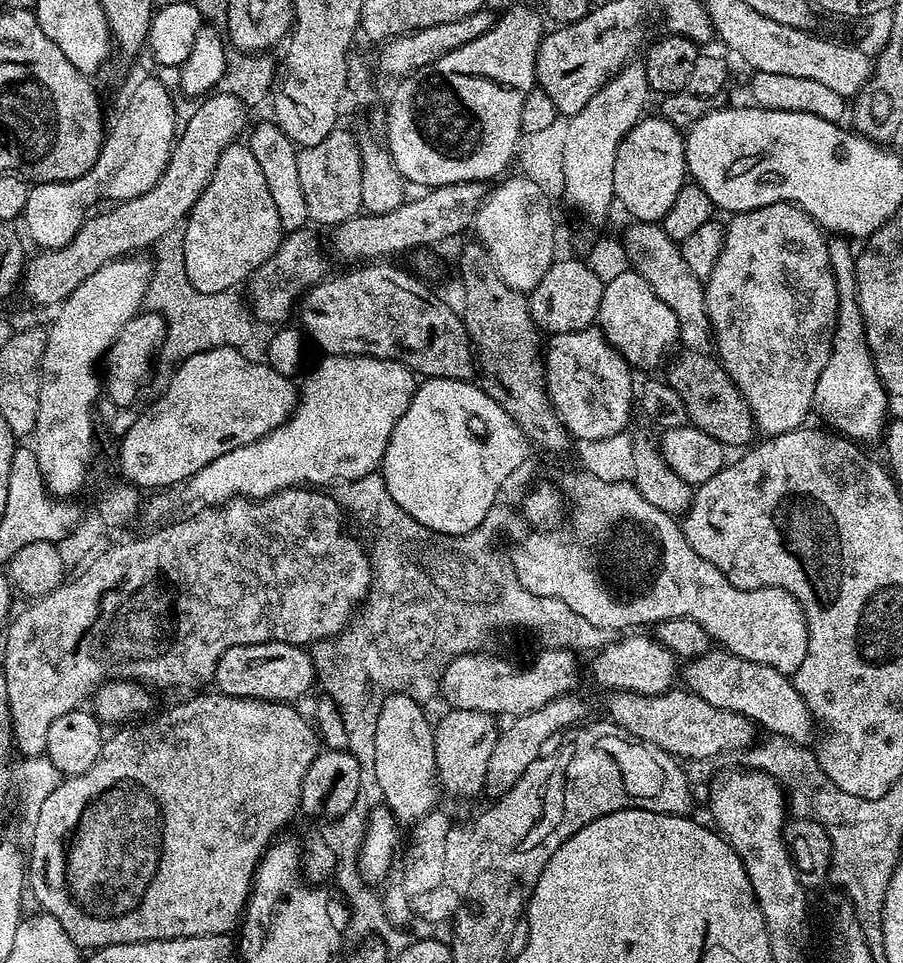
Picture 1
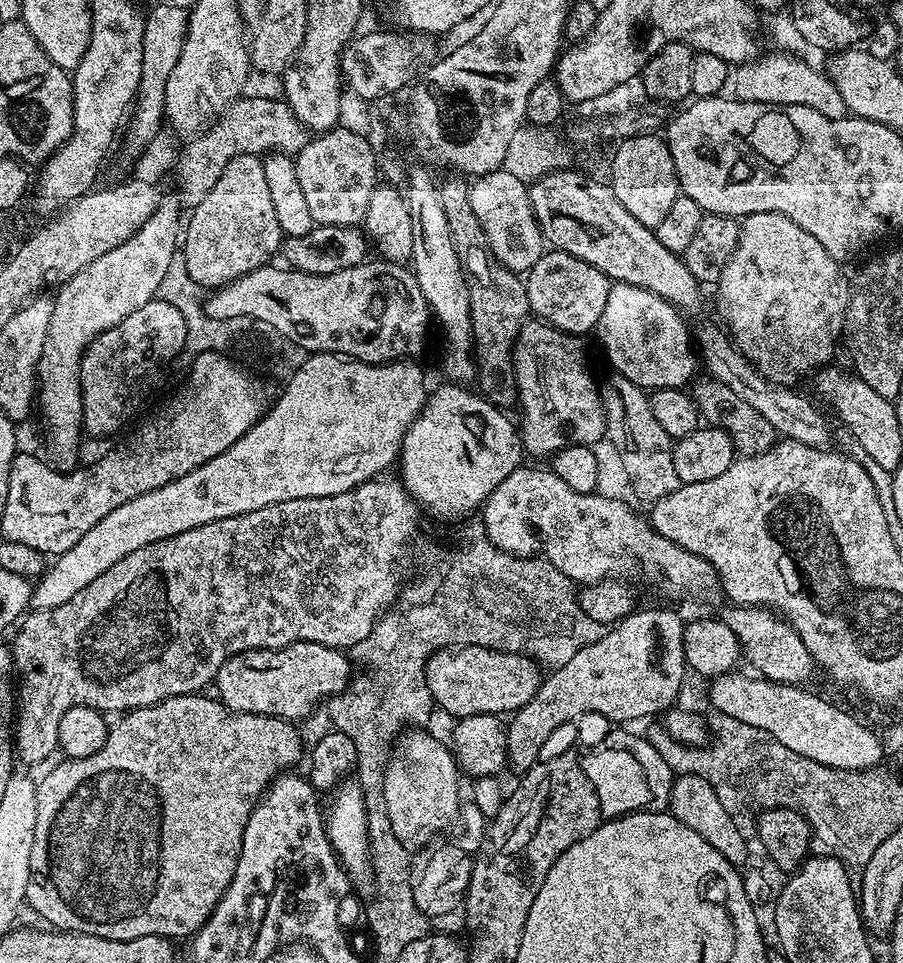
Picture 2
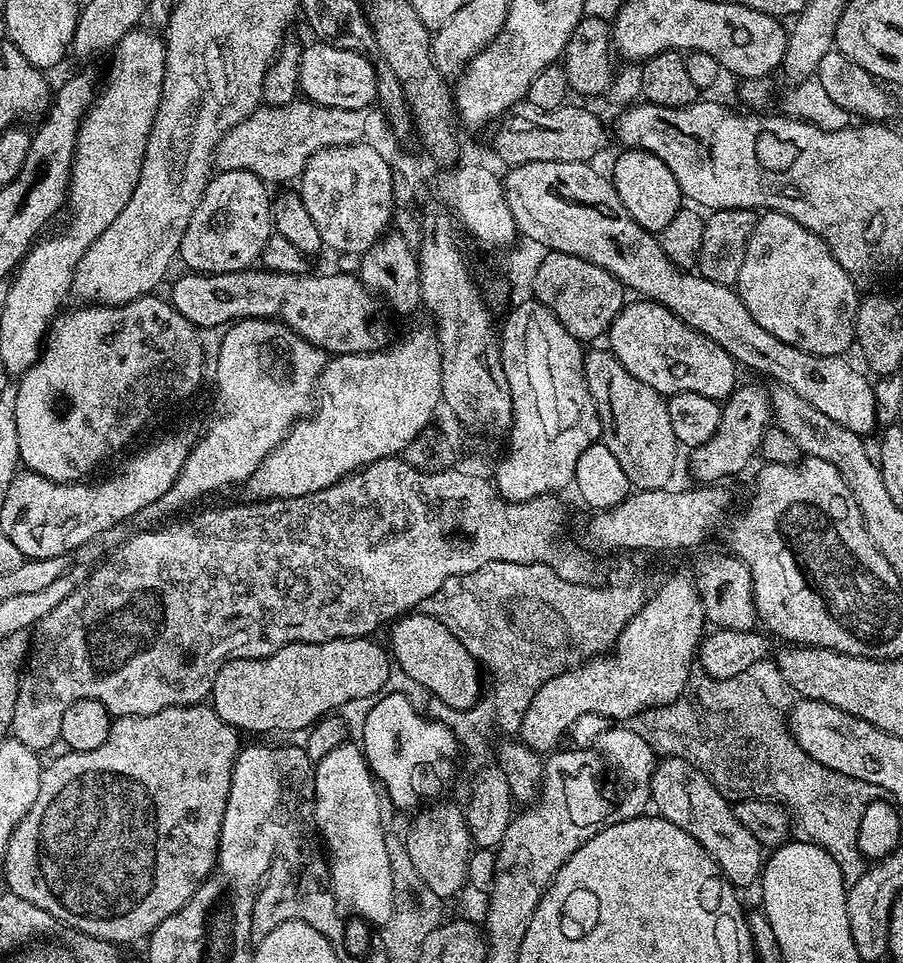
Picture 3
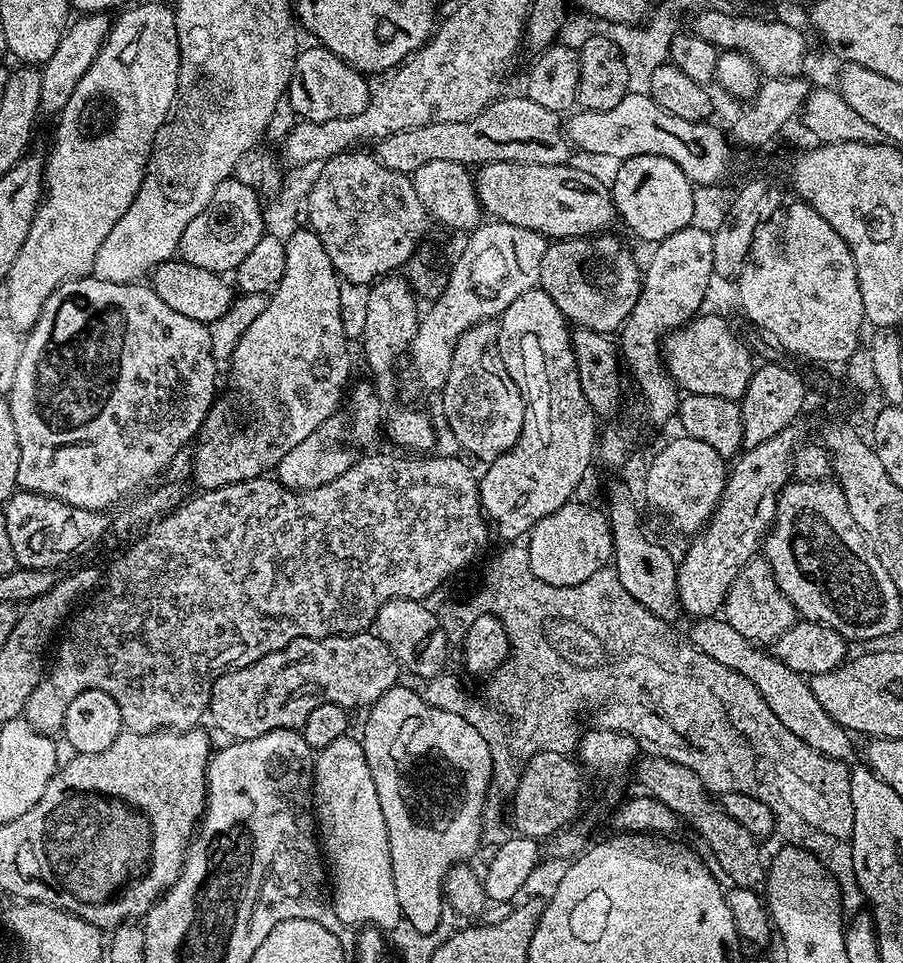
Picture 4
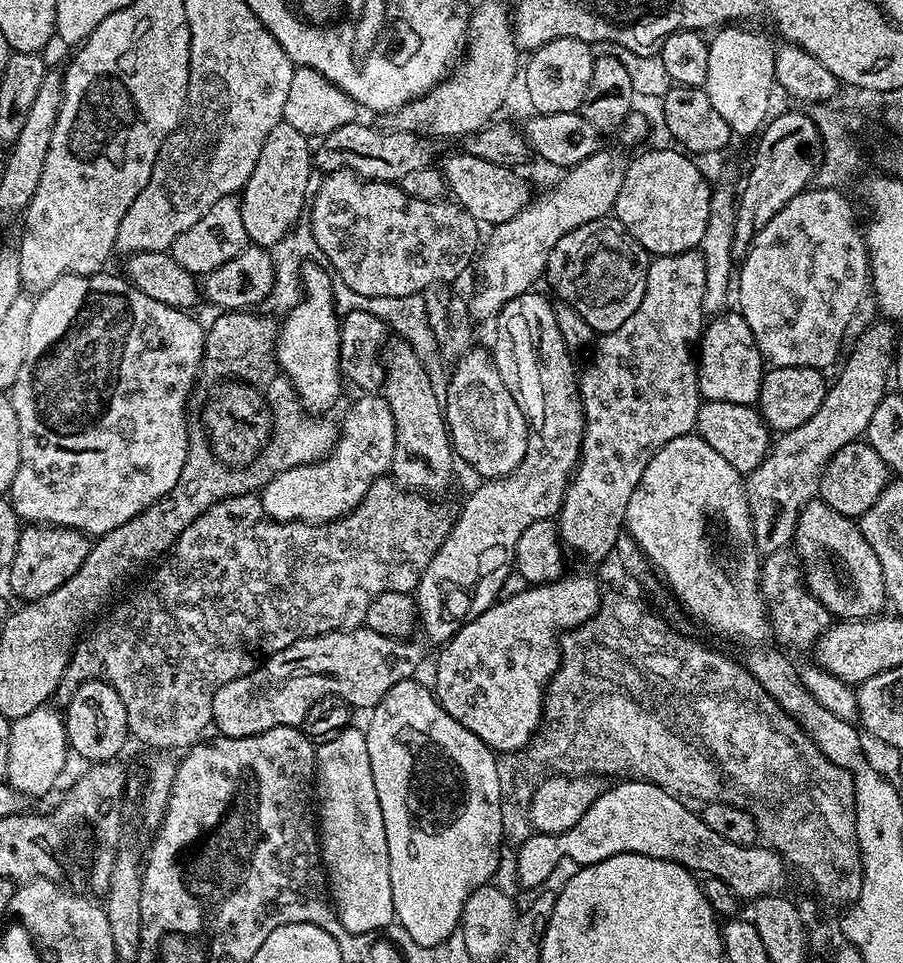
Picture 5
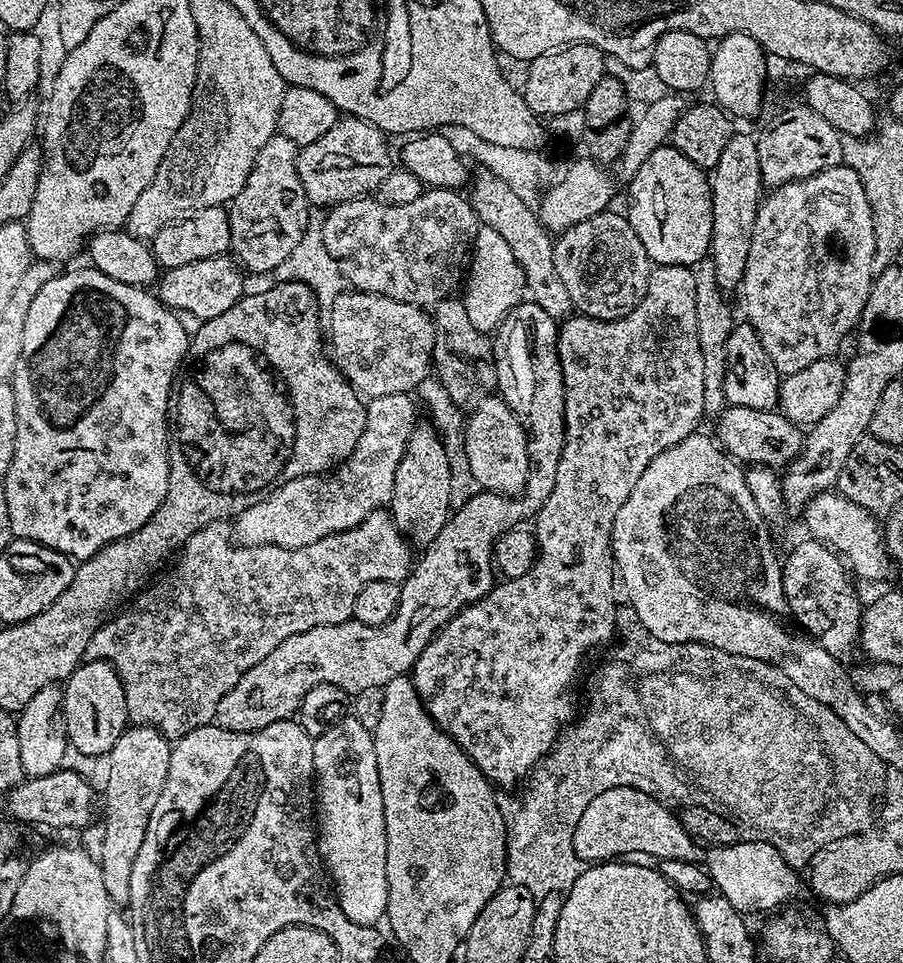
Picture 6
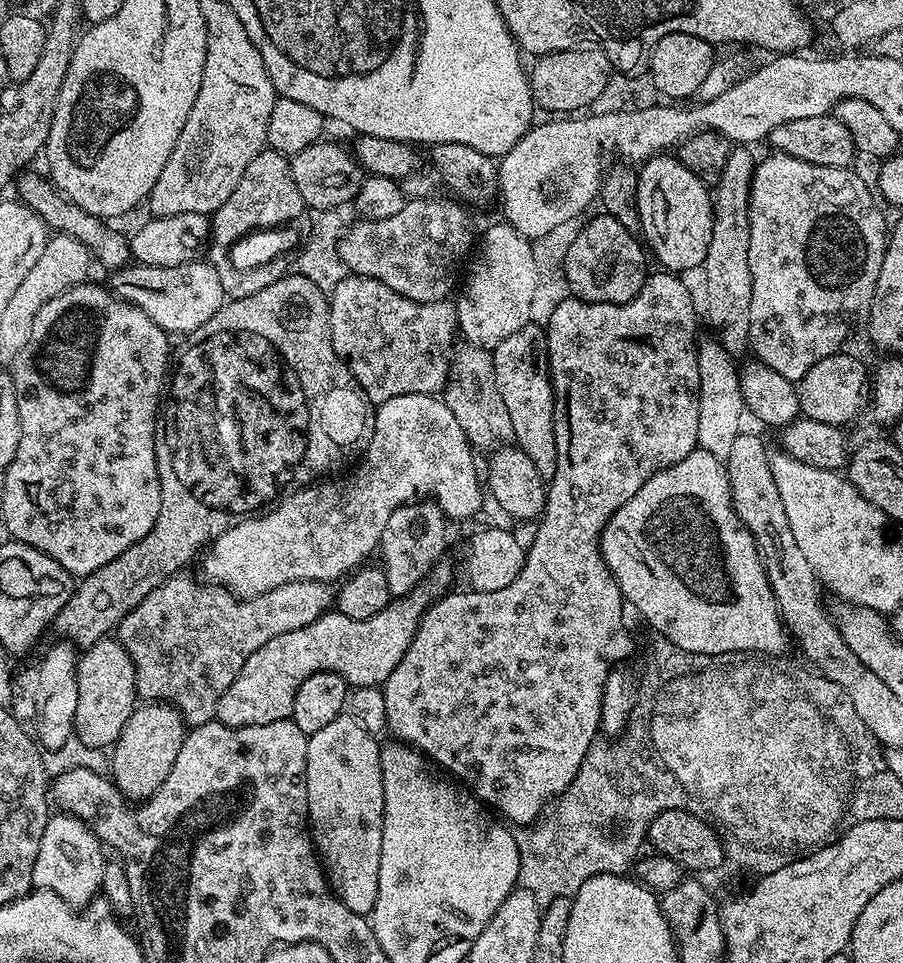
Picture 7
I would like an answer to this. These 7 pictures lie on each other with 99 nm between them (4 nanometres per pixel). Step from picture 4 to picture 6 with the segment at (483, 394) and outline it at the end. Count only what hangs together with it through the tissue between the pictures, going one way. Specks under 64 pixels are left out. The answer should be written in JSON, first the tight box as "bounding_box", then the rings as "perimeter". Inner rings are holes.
{"bounding_box":[464,394,528,498],"perimeter":[[[496,394],[481,395],[471,408],[472,413],[467,413],[464,426],[465,450],[471,473],[485,492],[513,498],[519,496],[528,477],[528,436],[520,420],[512,413],[510,405]]]}

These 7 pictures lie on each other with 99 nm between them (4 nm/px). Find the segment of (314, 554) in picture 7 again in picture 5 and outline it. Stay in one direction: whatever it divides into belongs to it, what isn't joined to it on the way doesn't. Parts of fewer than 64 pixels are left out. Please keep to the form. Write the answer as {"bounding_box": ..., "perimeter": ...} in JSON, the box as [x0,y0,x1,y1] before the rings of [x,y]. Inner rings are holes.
{"bounding_box":[262,394,396,524],"perimeter":[[[360,394],[360,397],[352,404],[352,409],[344,416],[344,421],[339,421],[338,435],[336,437],[336,445],[332,448],[323,459],[315,460],[310,464],[298,464],[293,468],[287,468],[286,471],[280,472],[274,477],[270,483],[262,489],[262,499],[264,501],[264,513],[272,520],[304,520],[307,524],[324,524],[327,520],[337,520],[340,516],[345,516],[347,512],[352,512],[362,502],[362,498],[368,493],[369,484],[373,484],[381,479],[391,469],[392,459],[394,458],[394,442],[396,435],[394,434],[394,414],[390,414],[390,406],[380,394]]]}

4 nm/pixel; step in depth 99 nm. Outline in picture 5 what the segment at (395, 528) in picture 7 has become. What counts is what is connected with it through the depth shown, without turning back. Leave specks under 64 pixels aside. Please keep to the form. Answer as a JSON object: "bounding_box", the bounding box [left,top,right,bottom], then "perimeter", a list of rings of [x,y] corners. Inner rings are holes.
{"bounding_box":[382,338,454,494],"perimeter":[[[401,338],[389,339],[382,353],[384,383],[382,395],[394,414],[394,458],[391,475],[397,484],[409,492],[433,494],[440,492],[454,480],[454,449],[444,421],[444,405],[439,391],[432,388],[425,367],[407,342]]]}

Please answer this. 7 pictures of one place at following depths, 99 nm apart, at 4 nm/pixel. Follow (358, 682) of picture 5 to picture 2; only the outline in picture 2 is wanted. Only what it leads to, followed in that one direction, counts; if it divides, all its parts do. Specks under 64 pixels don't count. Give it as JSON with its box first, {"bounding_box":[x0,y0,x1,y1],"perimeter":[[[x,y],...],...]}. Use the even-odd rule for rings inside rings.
{"bounding_box":[214,642,354,722],"perimeter":[[[298,642],[285,648],[257,648],[255,652],[240,652],[237,656],[231,656],[226,662],[222,662],[214,681],[214,688],[220,691],[220,703],[225,704],[232,712],[277,716],[283,720],[300,722],[303,716],[310,715],[320,703],[321,707],[329,698],[348,687],[354,676],[353,661],[348,661],[344,656],[347,655],[339,648],[314,642]]]}

